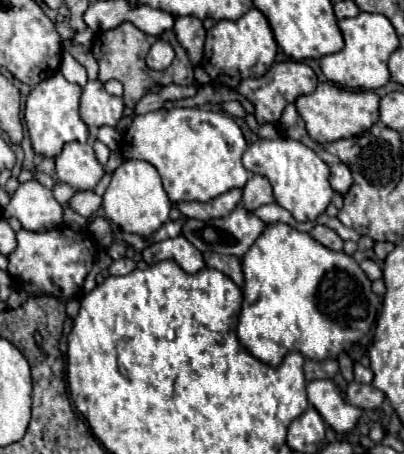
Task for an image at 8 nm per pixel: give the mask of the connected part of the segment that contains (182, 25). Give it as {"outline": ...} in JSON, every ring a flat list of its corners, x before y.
{"outline":[[176,17,172,31,176,33,176,39,180,41,180,45,186,49,192,67,198,67,202,59,202,47,204,47,204,35,206,35,202,21,196,17]]}

